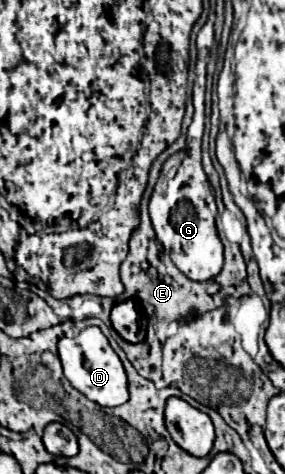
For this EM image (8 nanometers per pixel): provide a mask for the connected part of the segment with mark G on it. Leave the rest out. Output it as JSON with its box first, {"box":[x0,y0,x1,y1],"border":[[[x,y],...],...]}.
{"box":[148,67,224,281],"border":[[[196,67],[196,83],[194,83],[194,119],[188,127],[186,147],[178,151],[176,155],[168,157],[164,163],[164,173],[160,171],[160,177],[156,181],[154,193],[150,197],[148,209],[152,227],[156,231],[158,241],[164,247],[164,253],[170,255],[174,265],[190,279],[194,281],[208,281],[216,277],[222,269],[224,257],[222,257],[222,241],[216,233],[214,217],[216,217],[216,203],[212,195],[210,181],[202,169],[200,159],[200,145],[202,145],[202,133],[204,133],[204,85],[206,85],[206,67]]]}

